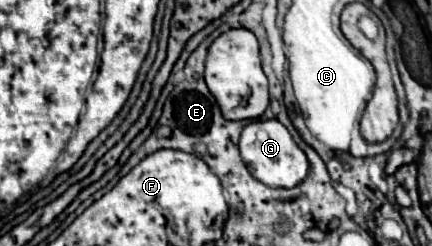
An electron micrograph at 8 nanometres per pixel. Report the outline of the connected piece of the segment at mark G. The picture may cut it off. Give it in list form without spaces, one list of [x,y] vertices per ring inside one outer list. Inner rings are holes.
[[[261,121],[261,123],[249,123],[241,135],[239,141],[241,149],[241,159],[251,171],[255,179],[269,187],[295,187],[301,183],[307,175],[309,163],[305,153],[297,147],[289,131],[279,123],[279,121]]]

